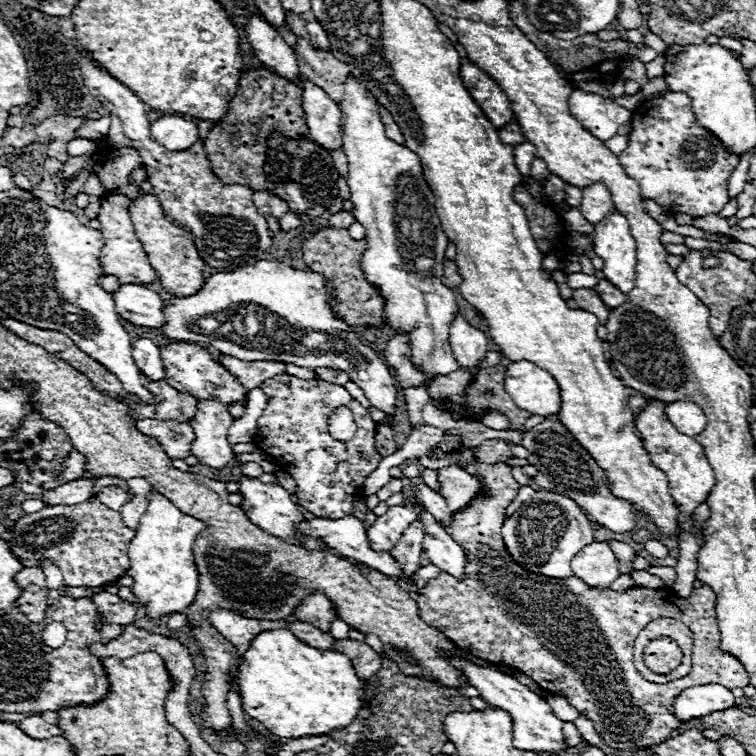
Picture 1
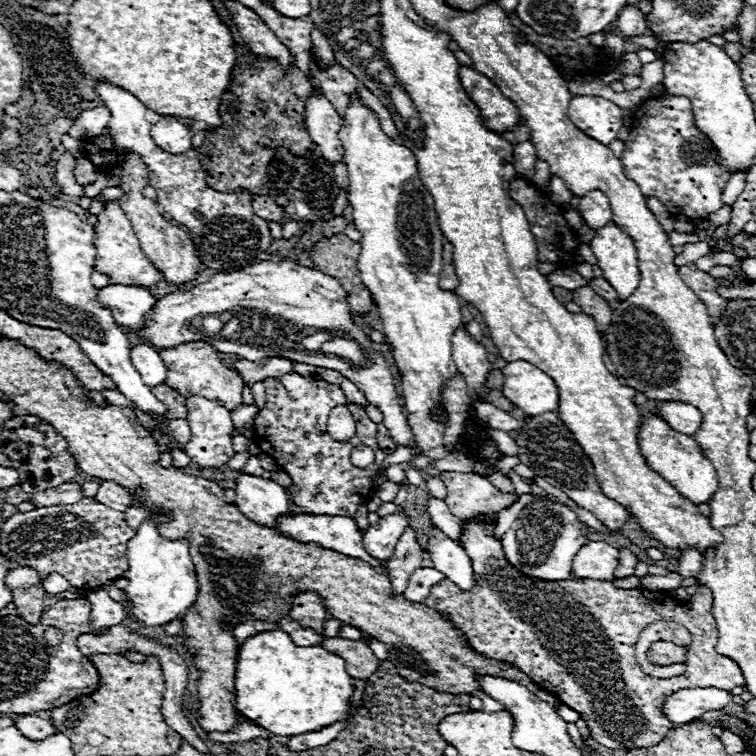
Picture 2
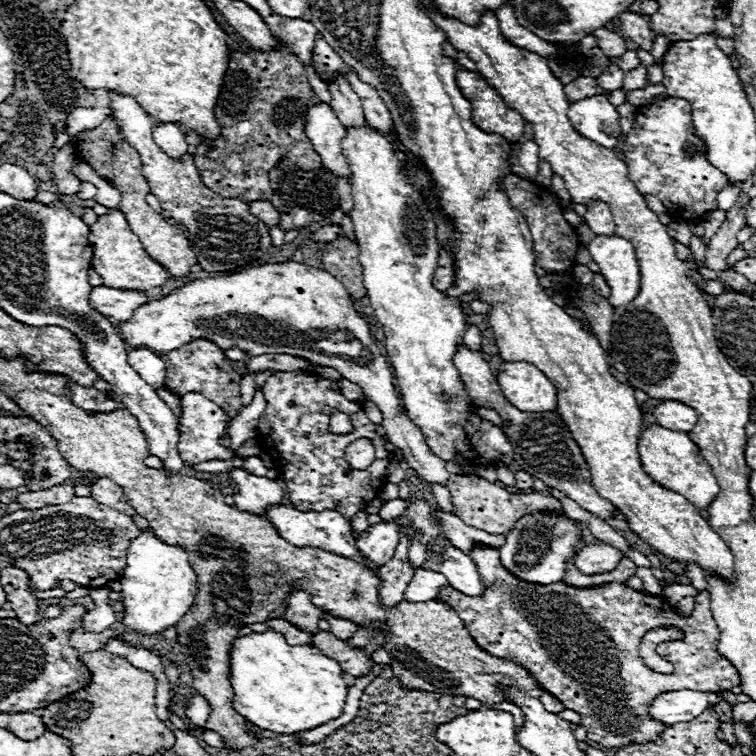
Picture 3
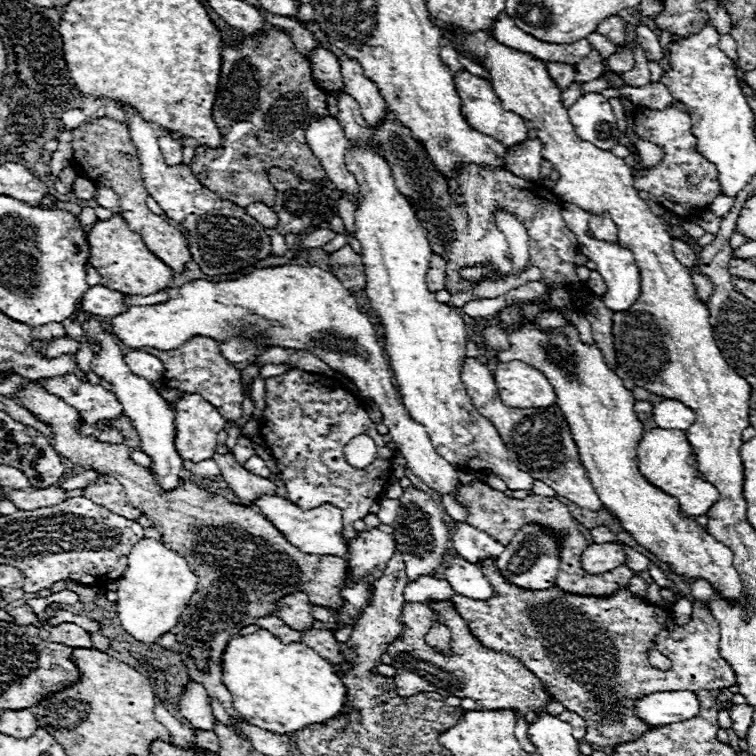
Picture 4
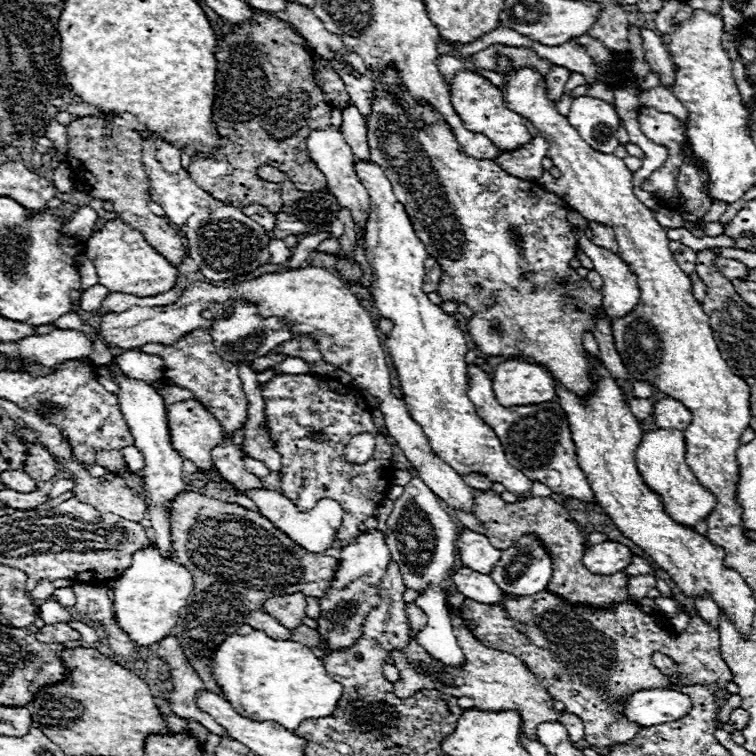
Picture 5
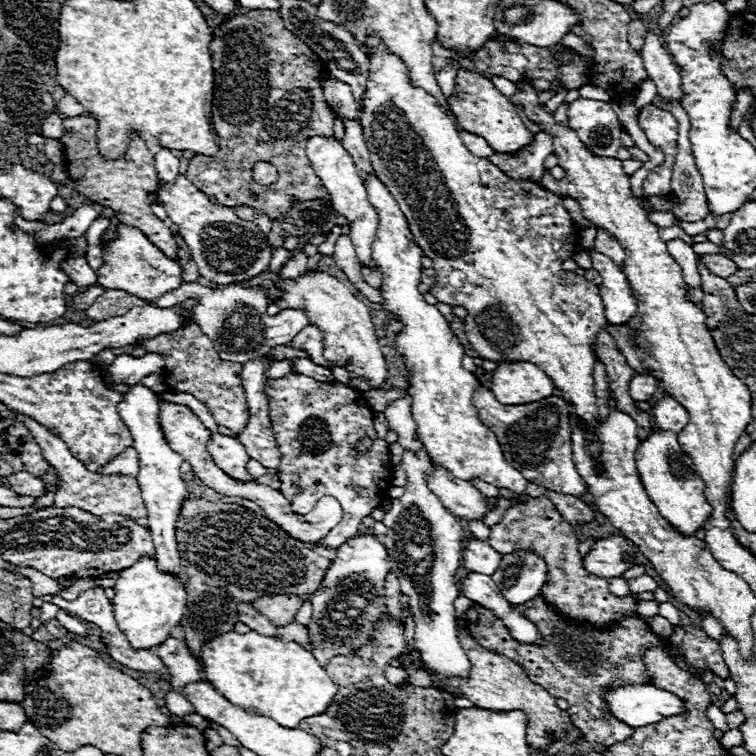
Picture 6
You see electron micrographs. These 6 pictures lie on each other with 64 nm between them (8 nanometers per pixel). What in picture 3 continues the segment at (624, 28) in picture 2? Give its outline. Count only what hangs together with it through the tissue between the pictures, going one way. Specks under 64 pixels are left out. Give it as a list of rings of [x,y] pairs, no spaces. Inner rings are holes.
[[[624,12],[620,14],[620,32],[622,36],[630,38],[632,42],[640,44],[640,48],[648,50],[650,52],[650,46],[652,46],[652,38],[654,38],[654,32],[650,28],[650,24],[636,12]]]

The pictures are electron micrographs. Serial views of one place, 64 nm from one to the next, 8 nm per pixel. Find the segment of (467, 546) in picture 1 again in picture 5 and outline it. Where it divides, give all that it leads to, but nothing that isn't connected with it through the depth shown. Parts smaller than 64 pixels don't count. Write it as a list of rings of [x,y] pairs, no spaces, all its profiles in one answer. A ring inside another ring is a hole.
[[[544,590],[544,592],[538,592],[536,596],[522,596],[522,598],[518,598],[518,596],[508,596],[506,592],[504,592],[502,596],[504,596],[504,600],[502,600],[500,604],[480,604],[480,602],[474,602],[474,600],[464,600],[464,604],[460,606],[458,614],[460,614],[460,618],[466,620],[466,626],[470,628],[470,632],[472,632],[486,648],[510,652],[512,656],[520,658],[520,660],[528,666],[528,670],[540,680],[540,684],[548,690],[548,694],[550,694],[554,700],[564,702],[566,712],[572,712],[572,714],[576,714],[578,718],[582,718],[582,722],[584,722],[584,732],[586,732],[584,740],[588,740],[592,746],[624,744],[624,742],[632,740],[632,738],[638,734],[638,730],[642,728],[640,724],[630,722],[624,714],[620,714],[620,704],[622,704],[622,698],[624,698],[624,696],[630,696],[630,692],[634,692],[634,690],[638,692],[638,690],[644,690],[644,688],[671,688],[673,683],[670,676],[662,674],[660,670],[656,670],[656,668],[650,664],[650,654],[652,654],[652,652],[664,652],[666,656],[672,656],[672,660],[676,660],[676,666],[678,666],[678,682],[684,685],[701,684],[708,686],[708,684],[712,684],[712,682],[716,682],[716,684],[728,684],[728,682],[732,682],[732,672],[730,672],[728,664],[722,660],[722,656],[720,656],[720,636],[718,636],[718,630],[712,628],[708,622],[704,622],[698,614],[694,614],[694,616],[690,618],[690,624],[686,626],[686,630],[684,630],[682,634],[674,634],[672,628],[666,628],[666,624],[664,624],[664,620],[662,620],[660,614],[656,614],[656,612],[650,612],[650,614],[648,614],[648,612],[642,612],[642,608],[640,608],[638,604],[634,604],[634,602],[620,602],[620,604],[616,604],[614,608],[590,608],[590,606],[574,606],[574,604],[568,604],[568,602],[564,602],[560,596],[556,596],[556,594],[552,594],[552,592],[546,592],[546,590]]]

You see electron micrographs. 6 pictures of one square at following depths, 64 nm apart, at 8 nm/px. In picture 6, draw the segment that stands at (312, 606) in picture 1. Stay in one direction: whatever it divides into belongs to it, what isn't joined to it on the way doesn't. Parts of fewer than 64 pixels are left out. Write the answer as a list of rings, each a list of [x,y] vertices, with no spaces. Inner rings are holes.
[[[278,594],[278,596],[264,596],[256,602],[252,602],[252,606],[268,616],[268,620],[272,620],[272,624],[280,626],[280,624],[292,624],[296,618],[296,612],[302,606],[302,598],[300,596],[292,596],[292,594]]]

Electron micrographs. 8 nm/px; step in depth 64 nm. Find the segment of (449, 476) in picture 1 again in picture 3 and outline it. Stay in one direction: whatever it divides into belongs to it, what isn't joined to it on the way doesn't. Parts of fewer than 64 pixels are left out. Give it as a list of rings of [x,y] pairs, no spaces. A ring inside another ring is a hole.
[[[450,474],[448,478],[448,490],[452,496],[452,506],[456,510],[456,516],[460,516],[468,526],[474,526],[478,530],[486,530],[492,534],[508,534],[510,528],[514,526],[514,522],[518,518],[522,518],[524,514],[538,510],[562,510],[562,506],[558,504],[556,498],[548,496],[548,494],[540,494],[540,492],[532,492],[532,494],[512,494],[508,490],[502,490],[500,486],[480,478],[480,476],[462,476],[462,474]]]

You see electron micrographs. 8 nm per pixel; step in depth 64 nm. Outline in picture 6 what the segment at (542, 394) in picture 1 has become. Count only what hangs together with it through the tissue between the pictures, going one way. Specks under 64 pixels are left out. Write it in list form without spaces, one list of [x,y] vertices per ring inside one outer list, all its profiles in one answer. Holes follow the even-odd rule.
[[[530,362],[500,364],[492,374],[490,388],[494,398],[506,406],[538,402],[556,390],[552,378]]]

